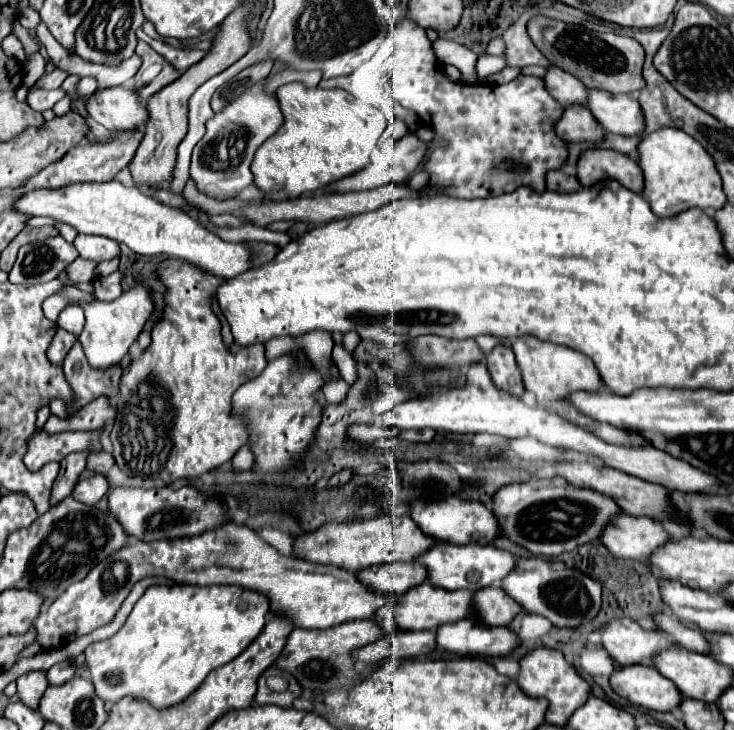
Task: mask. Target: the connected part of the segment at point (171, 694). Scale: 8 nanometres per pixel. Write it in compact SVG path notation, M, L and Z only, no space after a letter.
M150 586L136 602L122 630L104 642L94 642L86 650L96 694L106 702L138 696L154 708L176 706L184 702L212 670L228 664L254 642L266 624L268 610L270 602L264 594L240 586Z

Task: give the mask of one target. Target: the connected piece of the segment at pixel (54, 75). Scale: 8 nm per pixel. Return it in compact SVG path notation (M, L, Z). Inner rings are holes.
M56 70L56 72L51 72L43 77L40 77L34 86L45 89L45 90L54 90L54 88L60 88L62 82L68 78L68 72L66 70Z

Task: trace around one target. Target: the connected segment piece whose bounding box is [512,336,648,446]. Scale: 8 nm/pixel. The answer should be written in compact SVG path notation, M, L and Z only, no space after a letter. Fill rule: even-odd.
M530 336L516 338L512 344L512 350L516 354L516 364L518 364L520 374L522 374L524 390L532 392L536 396L536 402L542 408L556 412L564 420L578 424L584 430L590 430L592 434L596 434L598 438L602 438L610 444L620 444L620 446L644 446L644 444L648 444L648 440L644 436L640 436L638 432L624 432L622 428L616 428L612 424L600 424L600 422L576 412L576 408L572 408L572 404L568 404L568 396L572 392L578 392L578 390L598 392L602 388L600 372L596 370L594 362L588 356L584 356L572 348L566 348L566 346L542 344L538 338L530 338Z

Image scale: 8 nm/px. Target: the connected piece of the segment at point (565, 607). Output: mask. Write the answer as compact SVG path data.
M520 558L512 576L502 580L502 588L522 604L524 610L548 618L556 628L578 628L590 624L600 612L600 582L582 574L580 570L568 568L564 562L544 558Z

